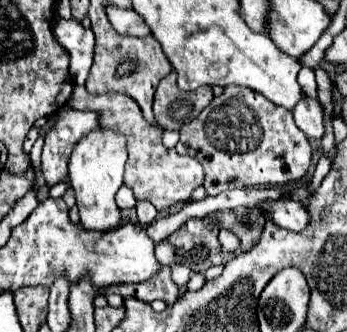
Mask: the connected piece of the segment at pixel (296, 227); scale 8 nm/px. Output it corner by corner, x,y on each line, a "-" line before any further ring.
275,200
275,202
265,202
261,206
263,214
267,216
267,212
271,212
273,222
285,230
291,232
303,232
309,226
309,212
295,200

